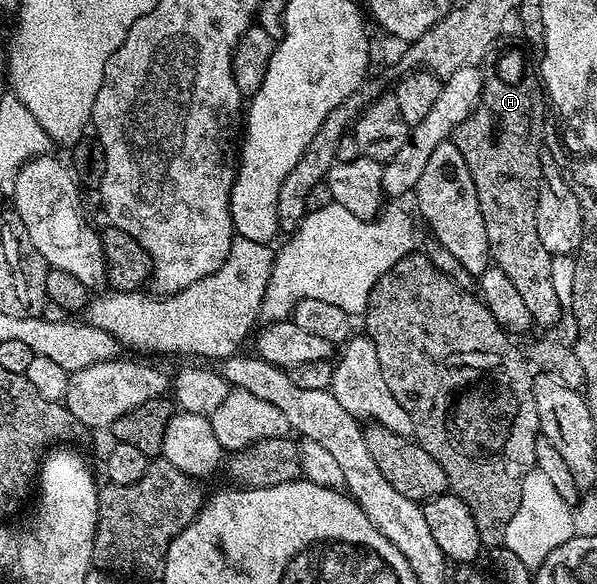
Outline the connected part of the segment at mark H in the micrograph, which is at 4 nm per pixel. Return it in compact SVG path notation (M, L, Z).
M510 48L495 62L494 73L483 79L480 102L472 114L460 122L452 137L460 154L464 154L464 162L468 162L468 174L472 174L472 182L476 186L476 198L480 202L480 214L484 214L484 230L488 234L490 259L516 285L516 291L524 297L534 324L538 326L554 324L564 316L564 309L556 298L556 289L552 287L554 257L544 250L544 242L540 242L540 234L536 234L536 202L544 175L542 127L546 124L546 108L548 101L535 65L534 68L530 65L529 58L520 49Z

